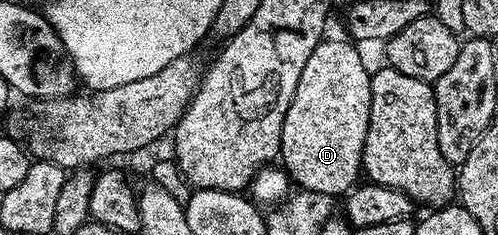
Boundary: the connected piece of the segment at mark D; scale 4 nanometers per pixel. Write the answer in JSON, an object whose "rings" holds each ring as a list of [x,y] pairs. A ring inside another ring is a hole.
{"rings":[[[324,39],[320,41],[319,46],[309,55],[309,63],[305,63],[305,71],[301,71],[301,79],[297,79],[297,91],[289,103],[289,111],[285,111],[285,123],[281,127],[281,147],[279,148],[279,157],[281,158],[282,168],[285,170],[288,178],[297,183],[300,190],[306,190],[308,194],[320,193],[323,197],[339,197],[351,192],[355,188],[361,177],[363,167],[363,148],[365,147],[365,135],[369,131],[369,107],[371,106],[371,73],[367,65],[363,62],[363,57],[358,53],[356,46],[350,40],[330,41]]]}

